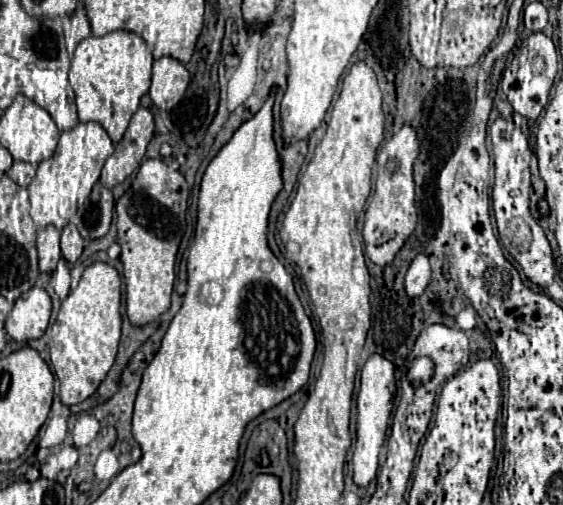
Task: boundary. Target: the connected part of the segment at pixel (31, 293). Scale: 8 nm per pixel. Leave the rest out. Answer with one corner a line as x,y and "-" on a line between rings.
34,286
14,302
14,308
6,318
6,334
16,342
38,340
48,328
50,312
52,302
48,292

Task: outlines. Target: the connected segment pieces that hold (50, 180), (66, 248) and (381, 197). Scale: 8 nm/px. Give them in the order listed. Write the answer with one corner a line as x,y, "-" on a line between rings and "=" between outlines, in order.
96,122
78,124
76,128
62,132
56,152
52,158
40,162
34,180
28,186
30,192
30,216
38,230
46,226
56,226
62,230
70,218
76,214
80,194
88,198
92,186
98,182
104,162
114,154
114,144
106,130
=
68,224
68,226
62,230
62,240
60,240
62,258
64,258
68,264
74,264
74,262
80,258
82,248
84,248
82,236
78,234
78,230
76,230
74,224
=
404,124
378,152
378,176
376,194
372,196
366,216
364,216
364,252
374,264
384,267
390,265
398,251
412,235
418,222
416,200
414,200
414,162
420,154
420,136
414,126

